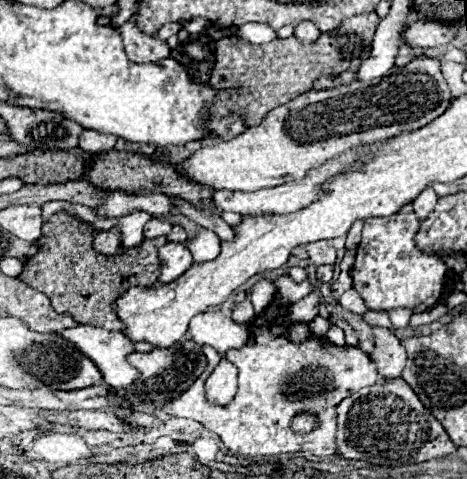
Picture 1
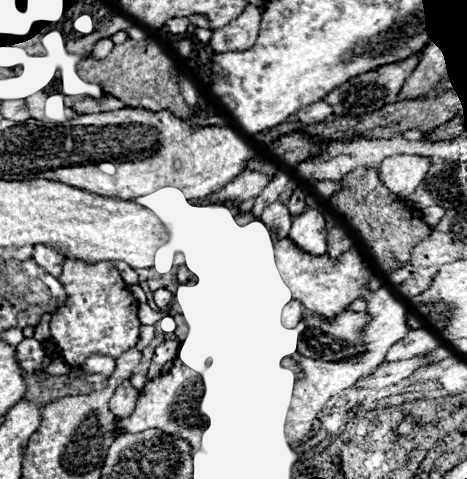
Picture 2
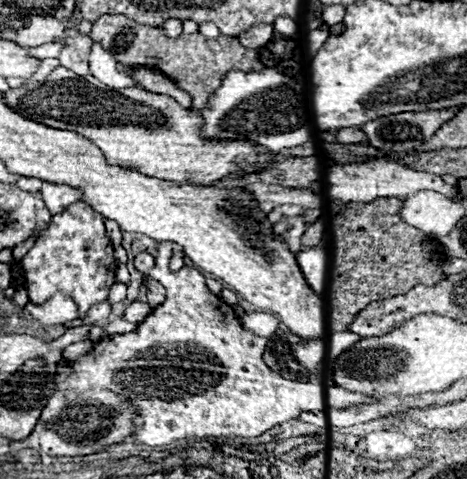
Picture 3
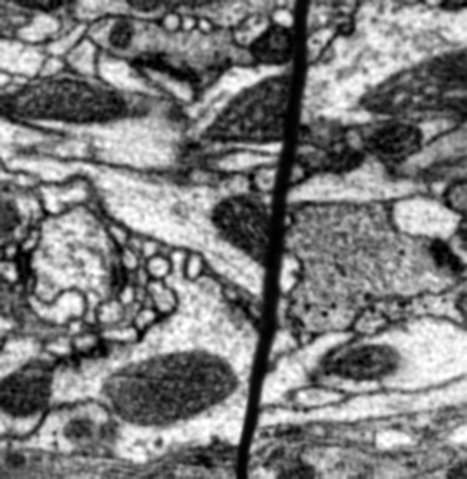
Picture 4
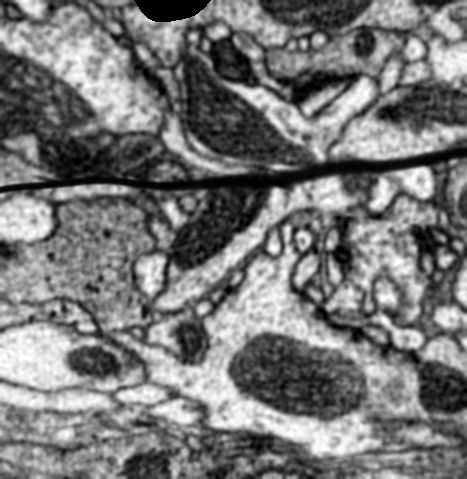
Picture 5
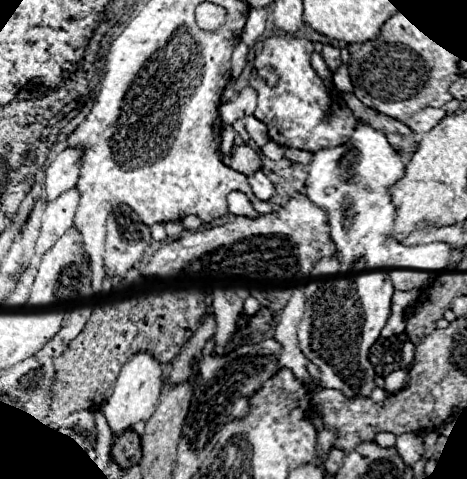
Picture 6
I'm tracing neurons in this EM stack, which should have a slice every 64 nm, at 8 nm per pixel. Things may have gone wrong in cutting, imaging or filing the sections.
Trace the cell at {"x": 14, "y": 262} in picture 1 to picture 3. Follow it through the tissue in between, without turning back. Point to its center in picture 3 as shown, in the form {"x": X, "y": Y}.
{"x": 451, "y": 265}

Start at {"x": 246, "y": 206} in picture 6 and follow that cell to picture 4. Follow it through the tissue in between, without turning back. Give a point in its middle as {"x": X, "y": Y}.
{"x": 194, "y": 270}

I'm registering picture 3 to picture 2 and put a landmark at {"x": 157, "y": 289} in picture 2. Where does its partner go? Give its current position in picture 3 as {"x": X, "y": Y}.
{"x": 139, "y": 256}

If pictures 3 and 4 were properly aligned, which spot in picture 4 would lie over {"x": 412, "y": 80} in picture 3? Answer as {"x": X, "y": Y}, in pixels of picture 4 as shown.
{"x": 419, "y": 83}

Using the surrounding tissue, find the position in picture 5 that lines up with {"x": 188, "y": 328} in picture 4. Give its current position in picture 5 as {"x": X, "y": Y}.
{"x": 277, "y": 310}

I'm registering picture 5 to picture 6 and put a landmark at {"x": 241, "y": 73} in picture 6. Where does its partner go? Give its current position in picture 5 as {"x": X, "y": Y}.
{"x": 365, "y": 320}

